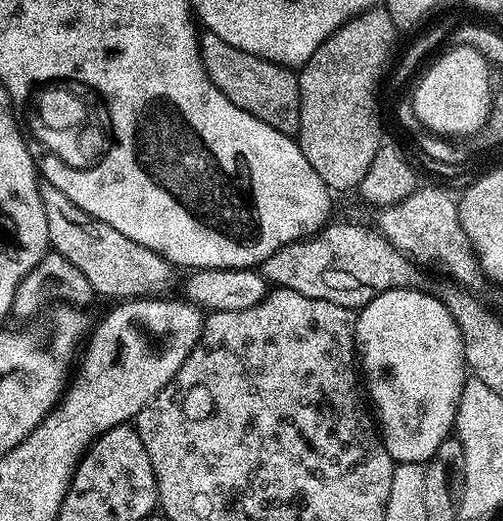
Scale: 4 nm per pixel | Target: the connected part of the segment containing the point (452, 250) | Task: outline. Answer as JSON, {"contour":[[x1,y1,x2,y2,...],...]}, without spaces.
{"contour":[[420,186,404,200,381,207,379,212,379,234,413,265,437,268,464,284,476,284,482,280,480,263,466,238,466,230,462,230,460,210,450,193,443,192,440,188]]}

